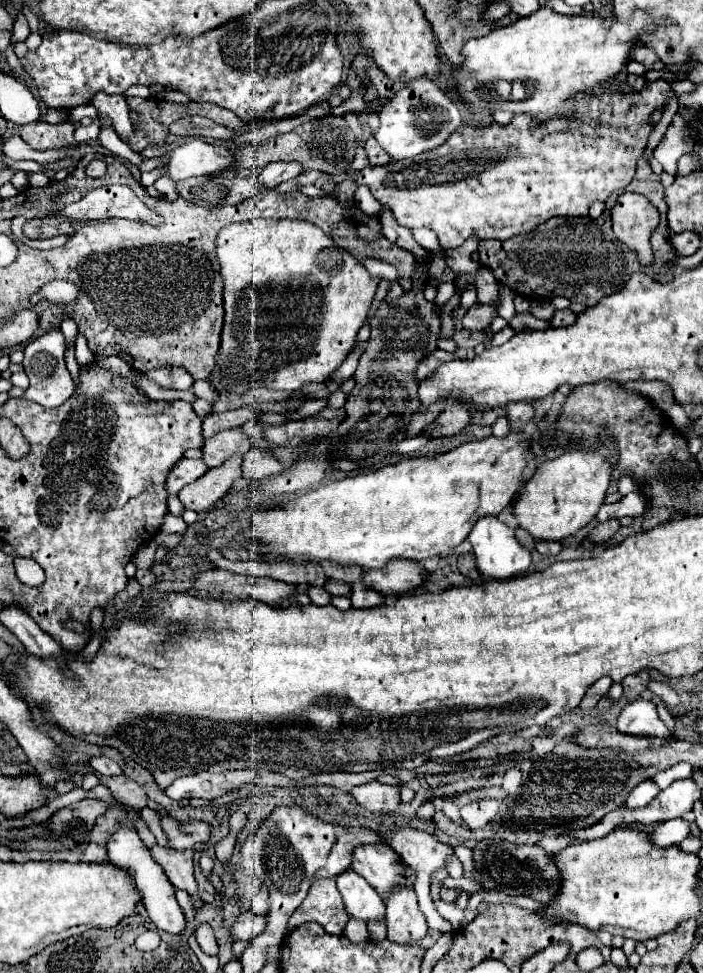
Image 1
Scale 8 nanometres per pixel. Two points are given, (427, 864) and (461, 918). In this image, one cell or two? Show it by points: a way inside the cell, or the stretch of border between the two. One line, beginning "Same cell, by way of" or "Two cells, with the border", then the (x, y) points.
Two cells, with the border (447, 870), (439, 870), (432, 875), (431, 883), (429, 884), (429, 894), (440, 915), (451, 923), (453, 931)

